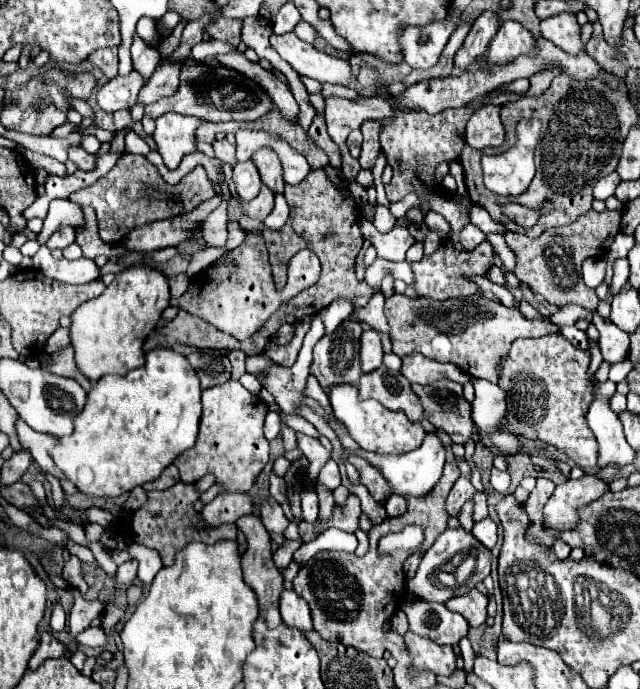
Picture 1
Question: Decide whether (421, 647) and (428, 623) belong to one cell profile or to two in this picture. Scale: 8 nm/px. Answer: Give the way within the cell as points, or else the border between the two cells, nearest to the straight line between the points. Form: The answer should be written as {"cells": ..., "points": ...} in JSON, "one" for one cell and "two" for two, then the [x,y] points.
{"cells":"two","points":[[413,632],[415,634],[419,634],[419,636],[430,638],[433,642],[435,642],[435,644],[453,647]]}

